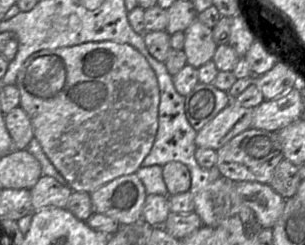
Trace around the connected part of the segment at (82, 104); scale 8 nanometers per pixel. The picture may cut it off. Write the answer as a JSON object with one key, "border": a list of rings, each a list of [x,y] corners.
{"border":[[[113,41],[84,42],[78,45],[43,49],[30,55],[20,68],[16,86],[20,93],[19,106],[27,113],[33,128],[33,136],[39,141],[44,153],[67,181],[72,191],[92,193],[112,180],[136,173],[152,149],[158,130],[160,91],[156,74],[145,57],[133,46]]]}

